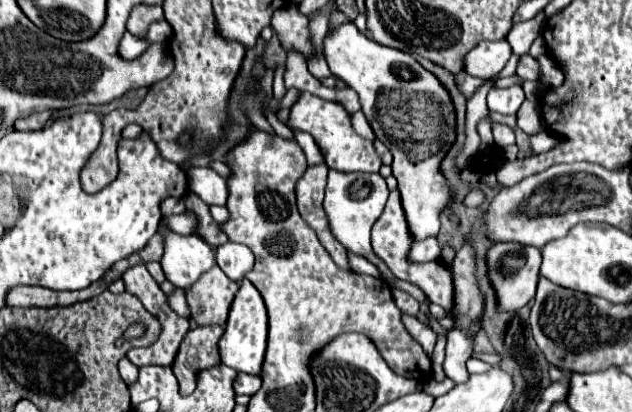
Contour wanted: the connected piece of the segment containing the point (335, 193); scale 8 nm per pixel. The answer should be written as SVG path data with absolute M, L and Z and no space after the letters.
M329 169L329 177L327 177L327 187L325 187L325 201L323 201L323 209L325 215L329 219L329 229L333 233L333 237L351 253L365 257L367 261L371 261L385 279L389 279L393 283L395 289L401 289L405 293L409 293L411 297L415 297L419 303L425 303L427 307L431 305L429 299L425 299L425 293L421 291L421 287L417 287L415 283L397 279L389 267L385 267L385 263L381 263L381 259L377 259L377 255L373 255L373 247L371 247L371 227L373 223L379 219L385 203L389 197L389 189L385 179L379 173L343 173L343 171L333 171Z

